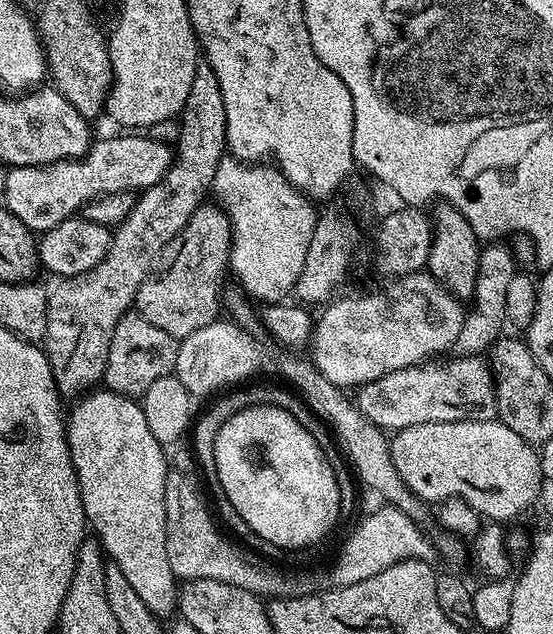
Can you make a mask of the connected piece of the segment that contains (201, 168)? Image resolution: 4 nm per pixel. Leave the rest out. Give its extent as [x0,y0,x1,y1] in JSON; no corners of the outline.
[44,59,227,399]

